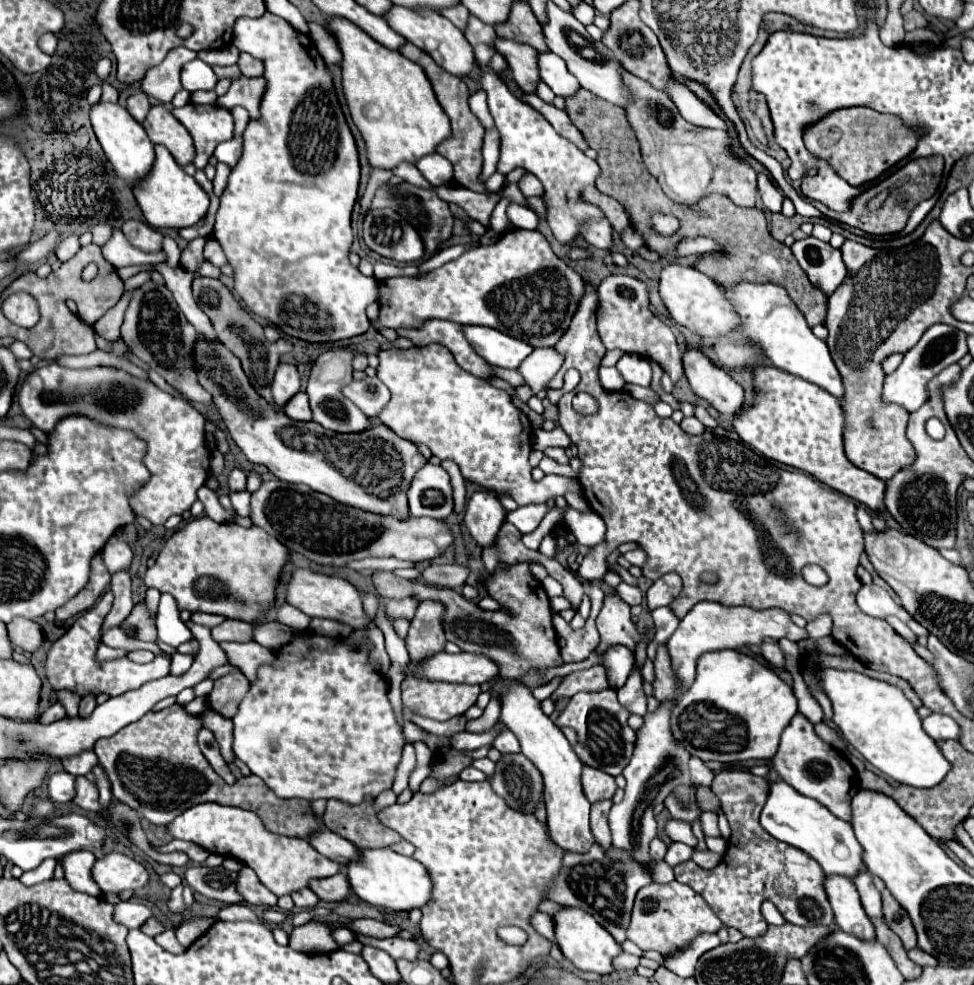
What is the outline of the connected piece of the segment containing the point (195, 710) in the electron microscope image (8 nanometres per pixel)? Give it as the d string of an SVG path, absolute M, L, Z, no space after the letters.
M201 696L201 698L195 698L193 702L189 702L187 706L185 706L185 710L189 712L189 714L203 714L205 710L209 710L211 708L211 704L207 702L207 696Z

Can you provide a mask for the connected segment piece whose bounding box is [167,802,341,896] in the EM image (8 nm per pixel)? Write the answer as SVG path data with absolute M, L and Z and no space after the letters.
M195 804L179 814L171 824L167 824L167 834L179 840L195 842L211 854L231 856L241 864L247 864L255 870L259 880L277 896L293 894L295 890L303 890L311 880L333 876L341 870L341 866L323 854L319 854L307 840L289 838L269 832L261 818L253 810L243 810L235 806L223 804Z

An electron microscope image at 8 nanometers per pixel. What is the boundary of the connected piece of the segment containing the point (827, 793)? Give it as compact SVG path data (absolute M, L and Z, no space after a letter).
M795 714L791 724L785 728L779 750L773 756L773 768L797 792L819 800L837 818L841 820L851 818L851 798L859 790L855 768L847 762L845 756L841 756L833 746L823 742L813 732L813 724L803 714Z

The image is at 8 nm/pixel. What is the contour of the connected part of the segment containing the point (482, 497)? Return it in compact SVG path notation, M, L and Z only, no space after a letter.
M477 490L467 502L465 526L479 546L489 546L495 540L499 526L505 520L505 508L489 490Z

